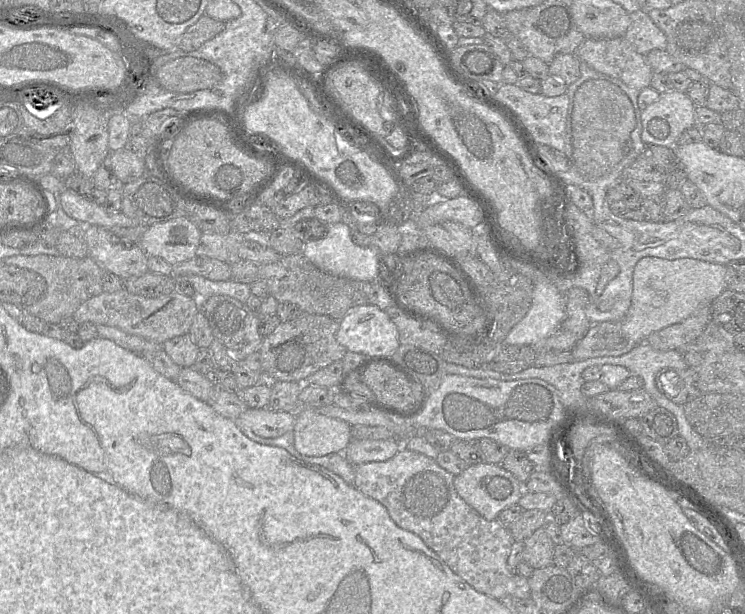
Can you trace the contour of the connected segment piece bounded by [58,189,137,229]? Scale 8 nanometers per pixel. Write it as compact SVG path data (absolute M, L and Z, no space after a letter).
M64 189L58 196L59 207L83 226L98 225L105 229L137 226L135 221L120 212L108 212L90 198Z

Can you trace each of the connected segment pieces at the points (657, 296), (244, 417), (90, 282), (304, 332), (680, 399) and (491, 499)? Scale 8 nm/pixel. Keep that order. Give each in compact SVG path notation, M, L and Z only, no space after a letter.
M644 257L634 267L629 310L619 321L591 324L572 349L574 361L605 356L621 356L658 330L683 321L697 309L710 306L726 289L727 266L693 258L675 260Z
M248 408L236 420L238 427L250 428L264 438L276 438L292 431L295 415L267 408Z
M44 254L15 255L5 258L2 263L32 270L45 279L46 290L44 295L39 301L25 308L25 312L48 324L59 324L63 319L71 318L83 302L103 292L103 270L89 256L72 258Z
M303 313L298 318L281 322L269 335L263 337L258 349L261 356L261 381L305 383L306 379L336 361L347 352L336 340L339 321L326 315Z
M690 367L685 370L661 370L657 374L657 387L679 405L684 405L701 394L697 388L696 372Z
M501 464L469 465L462 473L454 477L453 484L459 496L486 520L497 520L502 510L518 504L525 494L525 483L517 480Z

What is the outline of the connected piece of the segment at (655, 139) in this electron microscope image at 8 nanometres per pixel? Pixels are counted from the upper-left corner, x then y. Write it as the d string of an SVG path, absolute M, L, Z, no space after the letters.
M670 90L641 111L641 140L645 145L673 148L681 134L696 126L695 106L686 92Z

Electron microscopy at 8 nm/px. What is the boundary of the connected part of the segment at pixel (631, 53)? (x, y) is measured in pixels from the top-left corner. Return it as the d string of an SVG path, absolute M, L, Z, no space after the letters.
M624 37L614 39L585 39L578 47L575 55L581 63L587 64L593 70L622 81L628 87L642 90L649 87L653 74L646 57L632 47Z

